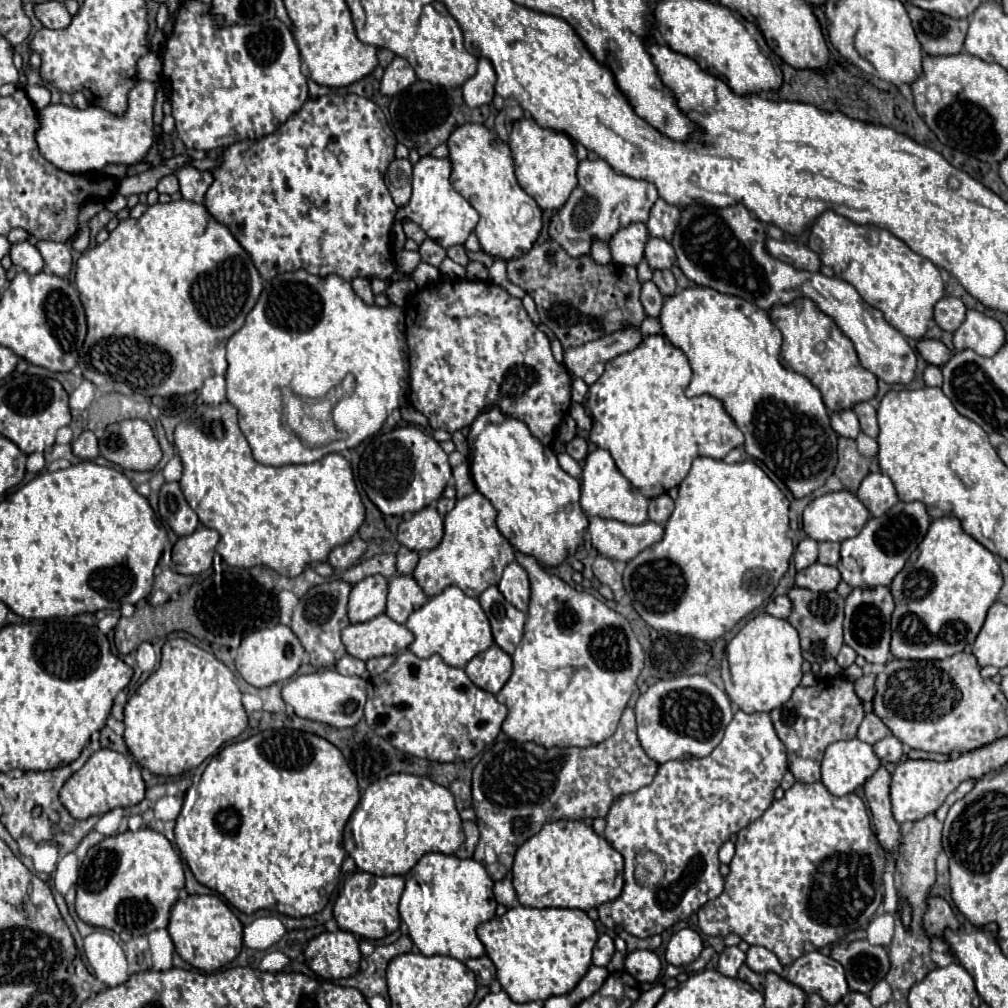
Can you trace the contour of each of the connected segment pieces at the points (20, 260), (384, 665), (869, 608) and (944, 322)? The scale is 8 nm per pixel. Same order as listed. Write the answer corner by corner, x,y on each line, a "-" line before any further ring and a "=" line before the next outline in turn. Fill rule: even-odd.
20,241
20,243
14,243
10,247
10,259
16,267
24,269
24,271
42,271
44,269
44,261
40,259
40,253
36,251
34,245
30,245
28,241
=
384,655
384,657
376,657
376,659
368,659
368,661
366,661
366,667
368,667
370,675
374,677
374,675
384,673
394,661
396,661
394,655
=
888,587
854,589
846,597
846,619
844,619
844,643
850,645
868,663
886,663
890,657
890,615
892,595
=
948,295
948,297
942,297
936,307
934,307
934,321
944,329
944,331
950,331
954,333
962,321
966,319
966,307
960,299

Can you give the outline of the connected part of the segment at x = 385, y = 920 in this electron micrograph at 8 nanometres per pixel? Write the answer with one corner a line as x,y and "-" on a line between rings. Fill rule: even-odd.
356,871
344,881
344,889
334,905
334,919
340,929
350,931
358,937
382,939
400,927
398,901
402,891
404,891
404,879
400,875
378,877
364,871

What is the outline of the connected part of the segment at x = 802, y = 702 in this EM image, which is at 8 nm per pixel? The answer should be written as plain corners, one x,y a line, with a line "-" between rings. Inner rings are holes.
820,679
814,687
796,687
792,697
770,711
774,729
780,741
788,749
788,767
796,781
816,783
820,781
820,763
830,743
842,739
854,739
856,729
864,719
860,697
854,693
854,683
842,679

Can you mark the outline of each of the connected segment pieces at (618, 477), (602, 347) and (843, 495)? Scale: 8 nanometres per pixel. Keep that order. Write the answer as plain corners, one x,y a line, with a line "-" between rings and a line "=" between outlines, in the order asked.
594,449
584,461
580,505
588,515
616,519
628,525
638,525
648,519
648,499
630,485
630,481
616,469
610,453
604,449
=
624,327
610,335
602,335
600,339
588,341
574,349
564,349
564,365
586,385
592,385
604,371
608,359
632,351
642,341
642,333
638,327
=
834,491
834,493
824,493
822,497
810,501
802,513
802,527
806,531
808,537
812,537
814,541
844,541
850,537
856,537
864,523
870,519
868,509
860,503
860,499
850,493
850,491

